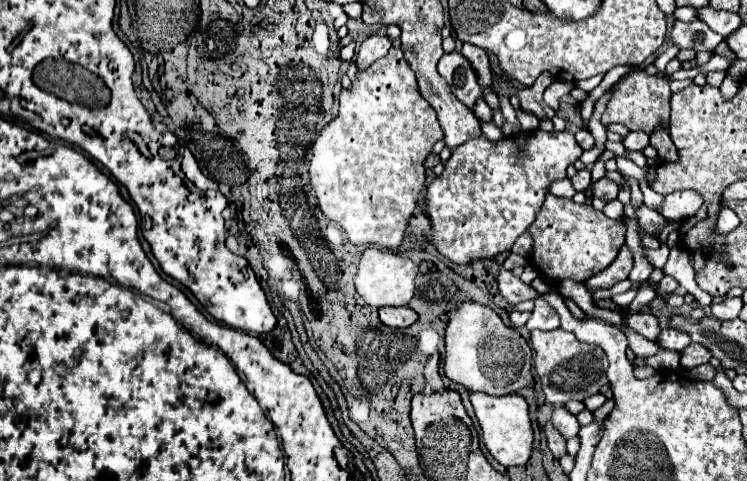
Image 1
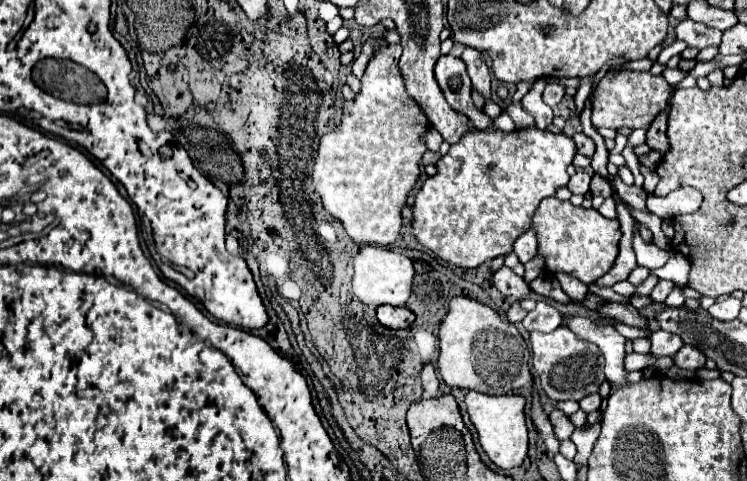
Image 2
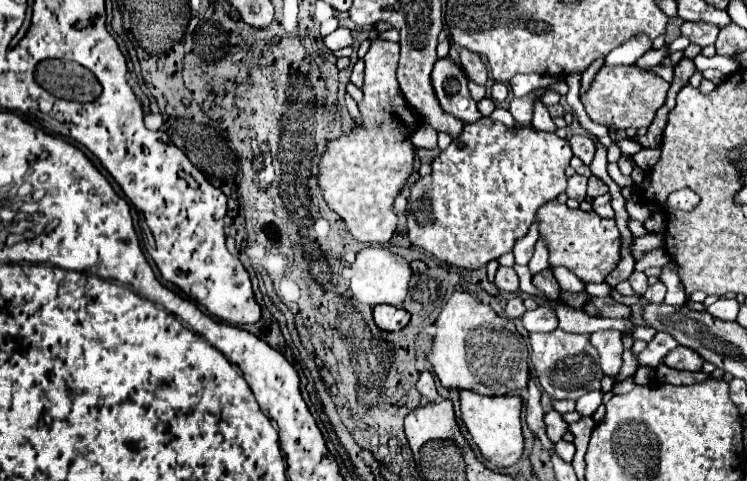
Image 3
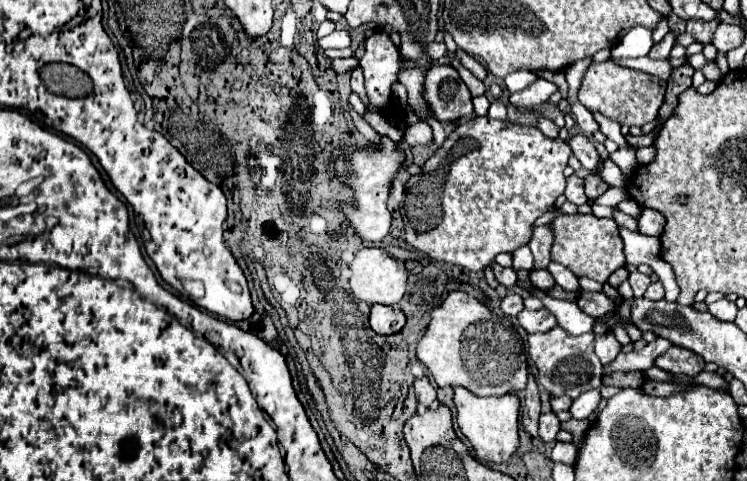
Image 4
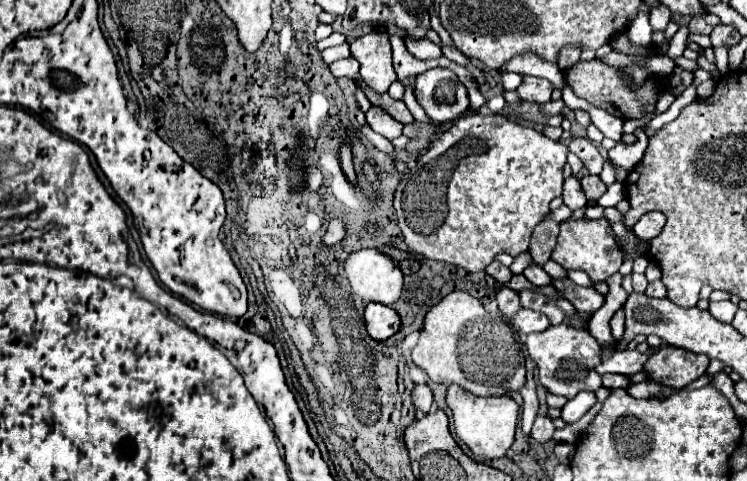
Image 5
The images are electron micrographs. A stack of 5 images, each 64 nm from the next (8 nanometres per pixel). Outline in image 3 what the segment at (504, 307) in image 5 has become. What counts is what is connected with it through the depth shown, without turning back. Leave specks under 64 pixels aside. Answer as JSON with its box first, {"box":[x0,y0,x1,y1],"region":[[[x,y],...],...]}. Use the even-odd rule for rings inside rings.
{"box":[504,296,526,320],"region":[[[514,296],[512,300],[508,300],[504,312],[506,312],[506,316],[508,316],[510,320],[520,318],[520,316],[526,312],[526,308],[524,308],[524,304],[522,304],[522,298],[520,298],[520,296]]]}

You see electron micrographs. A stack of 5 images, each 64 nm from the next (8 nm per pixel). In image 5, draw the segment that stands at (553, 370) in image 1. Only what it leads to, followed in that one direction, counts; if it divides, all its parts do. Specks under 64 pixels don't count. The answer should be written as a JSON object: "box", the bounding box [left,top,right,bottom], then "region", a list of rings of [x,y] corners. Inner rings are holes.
{"box":[526,324,602,400],"region":[[[566,324],[548,326],[544,332],[528,334],[526,348],[530,358],[536,362],[538,378],[548,392],[570,400],[582,390],[596,392],[602,386],[600,374],[594,372],[594,366],[600,364],[600,346],[588,330],[576,330]]]}

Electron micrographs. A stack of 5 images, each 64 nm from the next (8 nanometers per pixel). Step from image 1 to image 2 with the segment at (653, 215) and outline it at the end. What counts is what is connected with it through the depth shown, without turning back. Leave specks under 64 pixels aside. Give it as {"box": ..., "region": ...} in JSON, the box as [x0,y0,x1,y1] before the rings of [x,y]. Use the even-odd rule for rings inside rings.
{"box":[612,175,648,212],"region":[[[618,175],[612,176],[612,179],[614,180],[614,186],[616,186],[617,194],[620,194],[619,196],[624,201],[630,204],[633,208],[642,210],[643,212],[648,212],[648,210],[646,210],[647,194],[644,190],[641,190],[635,185],[628,186],[624,184]]]}

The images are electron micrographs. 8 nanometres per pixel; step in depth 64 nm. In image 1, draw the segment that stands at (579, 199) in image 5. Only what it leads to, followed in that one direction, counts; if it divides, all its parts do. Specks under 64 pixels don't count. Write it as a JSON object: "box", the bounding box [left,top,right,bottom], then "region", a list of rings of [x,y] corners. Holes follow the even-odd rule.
{"box":[570,170,592,192],"region":[[[580,170],[574,178],[570,178],[572,186],[576,192],[586,192],[592,184],[592,176],[590,176],[590,170]]]}

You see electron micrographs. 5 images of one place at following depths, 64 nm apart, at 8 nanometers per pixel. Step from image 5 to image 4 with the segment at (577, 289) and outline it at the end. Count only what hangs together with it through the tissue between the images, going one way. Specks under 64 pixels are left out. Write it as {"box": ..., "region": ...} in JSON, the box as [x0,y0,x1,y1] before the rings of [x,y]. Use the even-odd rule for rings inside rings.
{"box":[576,288,616,318],"region":[[[578,288],[576,304],[582,312],[586,312],[592,318],[600,318],[600,316],[616,310],[614,302],[608,296],[604,296],[602,292],[586,292],[586,290],[580,290],[580,288]]]}

